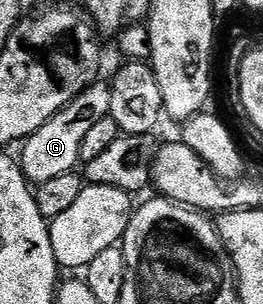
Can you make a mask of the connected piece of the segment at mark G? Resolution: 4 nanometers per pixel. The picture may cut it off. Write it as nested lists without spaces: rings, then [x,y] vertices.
[[[97,83],[91,85],[86,91],[82,91],[54,119],[42,123],[34,135],[30,135],[23,142],[24,150],[18,153],[18,164],[24,177],[33,186],[49,182],[57,175],[66,175],[73,172],[81,164],[79,151],[85,142],[89,130],[93,129],[102,119],[110,115],[111,88],[107,84]]]

